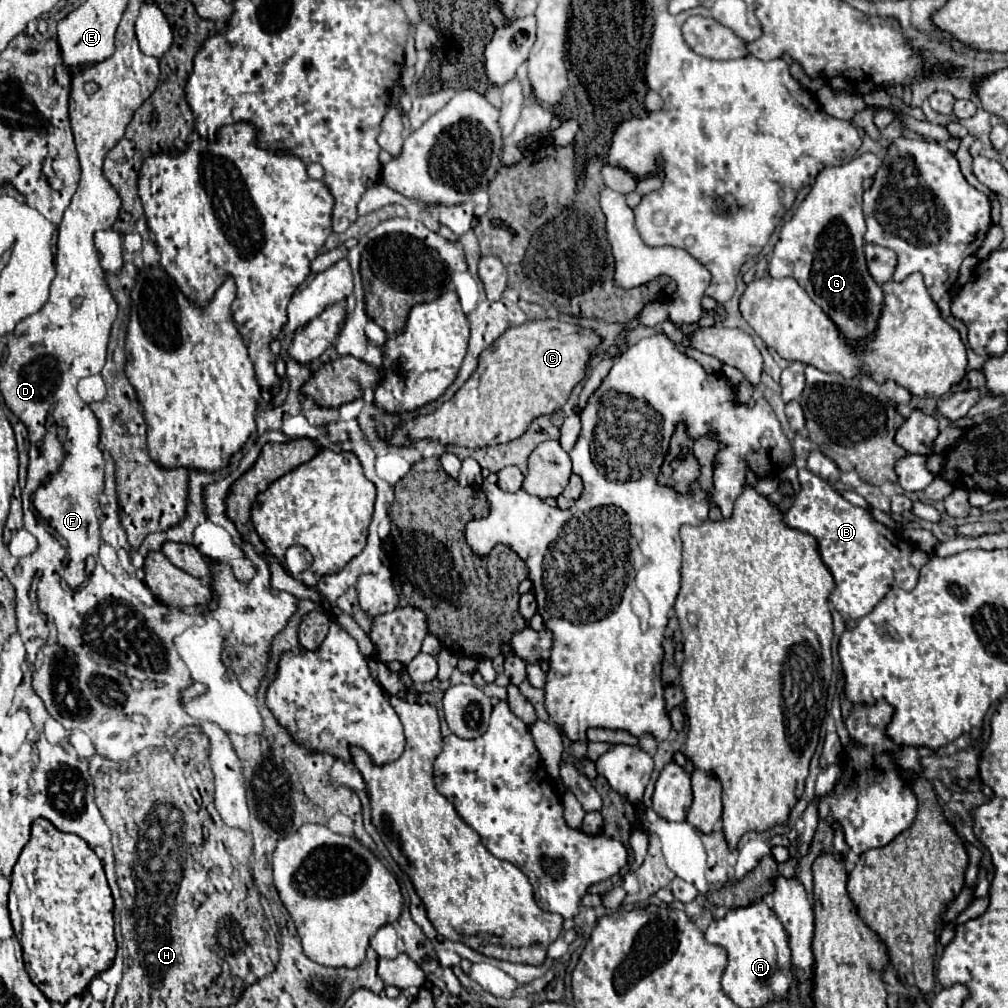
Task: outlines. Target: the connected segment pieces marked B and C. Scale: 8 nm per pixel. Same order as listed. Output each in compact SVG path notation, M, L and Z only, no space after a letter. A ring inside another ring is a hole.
M809 469L799 471L799 493L791 509L783 515L785 525L809 533L817 539L819 555L835 579L835 589L829 597L843 619L855 621L873 611L887 595L889 587L911 591L917 585L921 567L929 555L917 549L911 541L899 539L893 529L875 521L865 509L845 501L829 481L813 475Z
M557 319L527 321L505 331L479 357L479 367L471 379L427 417L417 417L397 427L393 441L403 445L417 439L433 439L443 445L487 447L509 443L533 423L533 419L553 413L565 405L573 387L583 381L589 359L599 349L601 337L593 329L577 327Z

